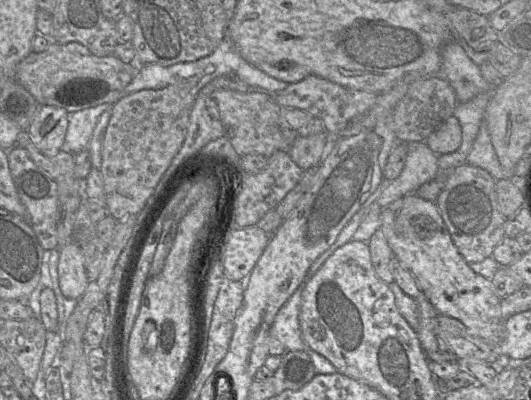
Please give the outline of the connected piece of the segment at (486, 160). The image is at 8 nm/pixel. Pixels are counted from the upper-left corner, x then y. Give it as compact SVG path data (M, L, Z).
M484 123L473 142L466 163L486 170L496 181L505 179L505 174Z

